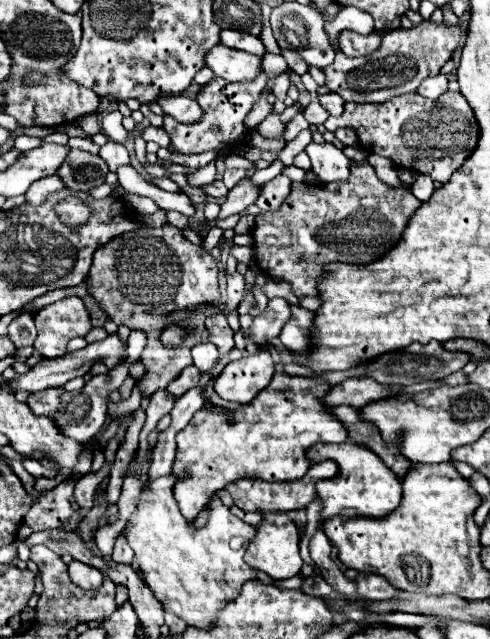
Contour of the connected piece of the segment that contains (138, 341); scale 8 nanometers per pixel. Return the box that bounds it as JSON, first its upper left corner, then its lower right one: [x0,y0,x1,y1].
[52,332,146,444]

